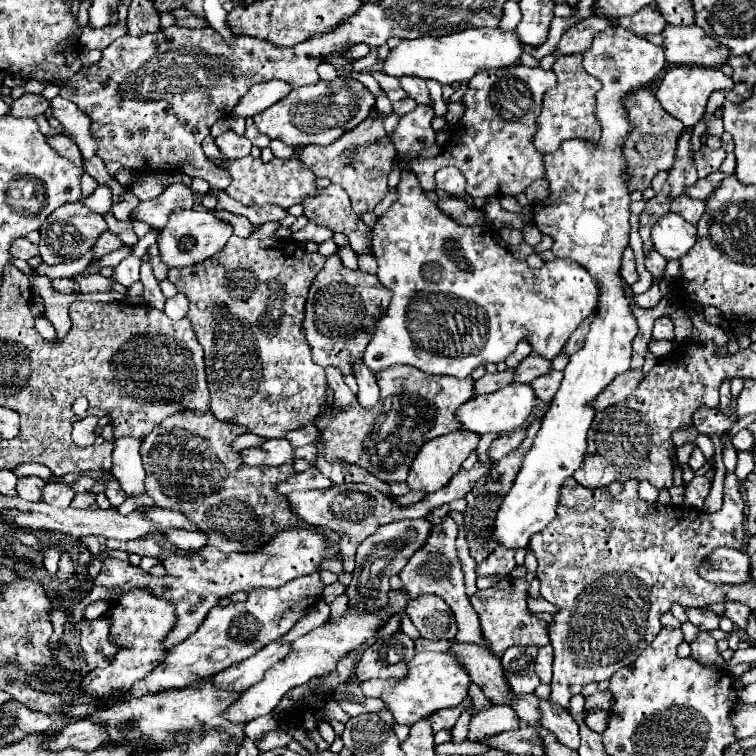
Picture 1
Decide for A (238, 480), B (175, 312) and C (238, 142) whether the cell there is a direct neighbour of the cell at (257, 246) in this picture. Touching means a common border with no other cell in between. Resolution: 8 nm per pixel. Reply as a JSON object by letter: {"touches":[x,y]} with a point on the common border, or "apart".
{"A":{"touches":[228,421]},"B":{"touches":[188,301]},"C":"apart"}

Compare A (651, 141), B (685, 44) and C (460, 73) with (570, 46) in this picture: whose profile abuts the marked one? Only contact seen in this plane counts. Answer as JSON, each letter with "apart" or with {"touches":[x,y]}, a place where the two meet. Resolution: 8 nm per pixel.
{"A":"apart","B":"apart","C":"apart"}

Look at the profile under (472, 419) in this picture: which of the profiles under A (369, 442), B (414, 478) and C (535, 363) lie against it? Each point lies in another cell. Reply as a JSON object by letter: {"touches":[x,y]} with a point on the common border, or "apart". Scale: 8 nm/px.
{"A":{"touches":[457,410]},"B":{"touches":[470,431]},"C":{"touches":[522,382]}}

